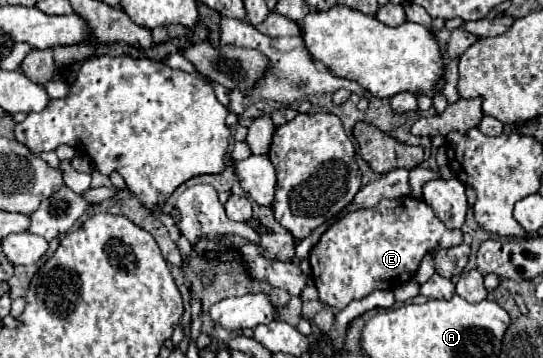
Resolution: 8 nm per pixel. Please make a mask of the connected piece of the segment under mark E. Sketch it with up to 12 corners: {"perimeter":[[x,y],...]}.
{"perimeter":[[416,197],[332,225],[308,259],[340,311],[394,291],[428,253],[456,247]]}

